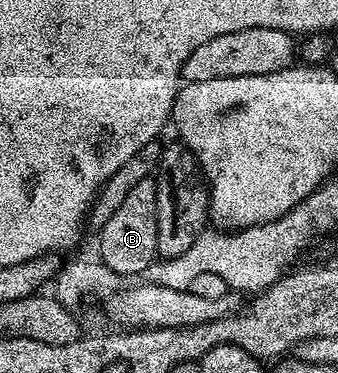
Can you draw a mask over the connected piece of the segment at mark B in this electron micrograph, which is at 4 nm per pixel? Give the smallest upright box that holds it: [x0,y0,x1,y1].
[97,176,158,278]

